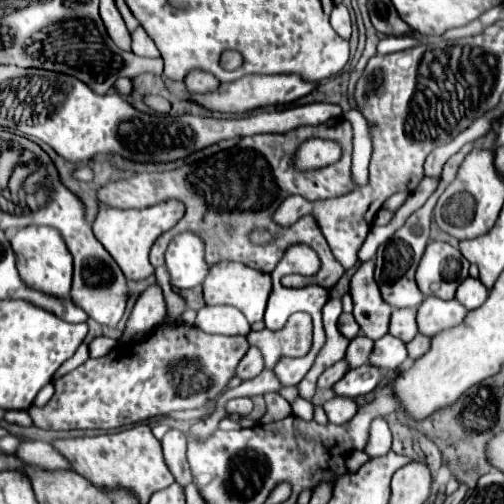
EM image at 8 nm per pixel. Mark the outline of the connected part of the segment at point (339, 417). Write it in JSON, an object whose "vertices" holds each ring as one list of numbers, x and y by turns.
{"vertices":[[333,397,323,405,323,409,331,423,343,425,357,413,357,403,349,397]]}

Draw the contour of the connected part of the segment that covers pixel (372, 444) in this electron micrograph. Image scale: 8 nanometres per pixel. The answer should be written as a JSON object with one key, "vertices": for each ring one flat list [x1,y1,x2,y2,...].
{"vertices":[[375,419,371,423,371,437,367,443,365,453,371,457,381,457,391,451,391,431,385,419]]}

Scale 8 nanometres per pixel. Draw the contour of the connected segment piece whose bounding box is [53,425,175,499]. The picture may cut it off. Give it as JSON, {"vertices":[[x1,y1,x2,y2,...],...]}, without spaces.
{"vertices":[[137,425,133,429,115,435,61,439,61,441,53,441,53,445,69,459,73,471,77,471,83,477,89,477,101,489,125,487,133,491,139,499,149,499,151,496,149,489,165,489,175,481,163,461,161,443,153,437,147,425]]}

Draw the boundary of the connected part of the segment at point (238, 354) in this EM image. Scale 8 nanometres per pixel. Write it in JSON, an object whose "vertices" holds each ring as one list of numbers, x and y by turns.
{"vertices":[[165,321,155,327,149,335,139,341,119,343,107,355,89,359,71,373,53,379,55,393,47,405,27,409,33,425,39,429,53,429,53,431,69,431,69,429,115,429,123,425,133,425,143,419,165,415,179,409,201,409,213,403,225,389,227,383,233,379,235,369,243,355,249,349,247,335,213,335,197,329,195,325]]}

